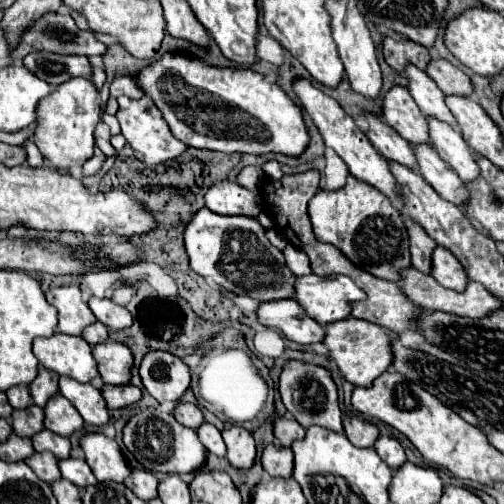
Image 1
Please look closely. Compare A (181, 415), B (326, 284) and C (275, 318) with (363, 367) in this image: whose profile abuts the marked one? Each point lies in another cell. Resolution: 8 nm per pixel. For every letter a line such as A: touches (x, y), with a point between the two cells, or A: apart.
A: apart
B: touches (337, 321)
C: touches (325, 334)

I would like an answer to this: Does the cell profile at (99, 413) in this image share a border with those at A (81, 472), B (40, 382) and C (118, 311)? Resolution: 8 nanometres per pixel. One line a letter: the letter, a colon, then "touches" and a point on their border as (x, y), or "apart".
A: apart
B: touches (57, 385)
C: apart

